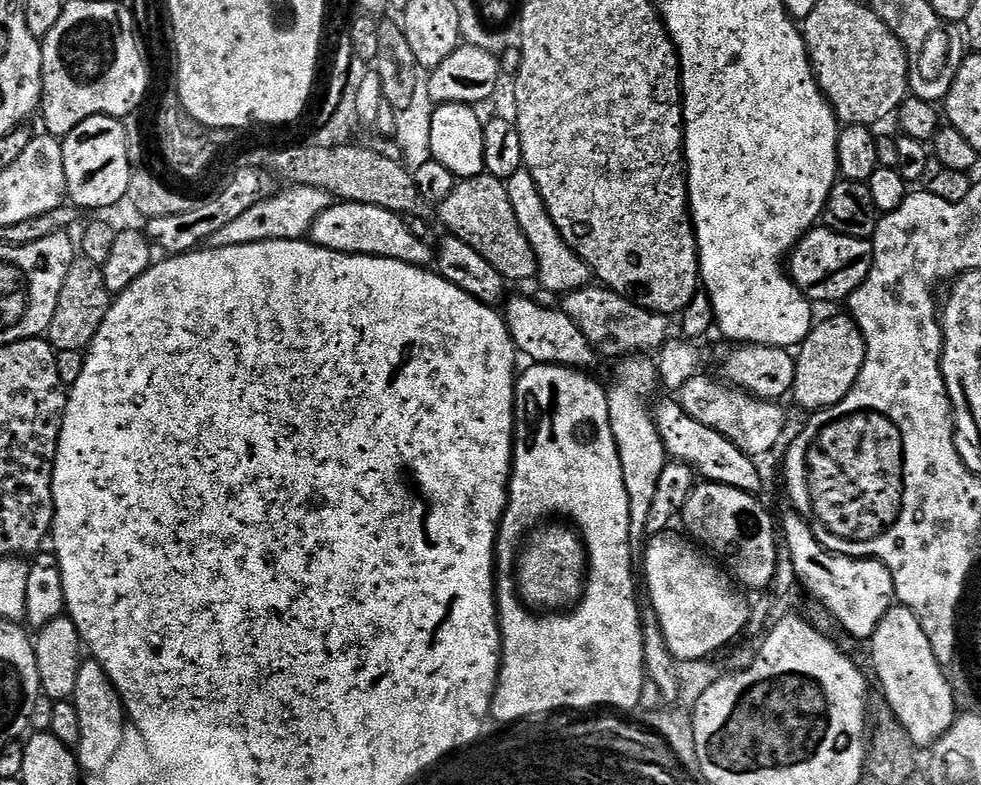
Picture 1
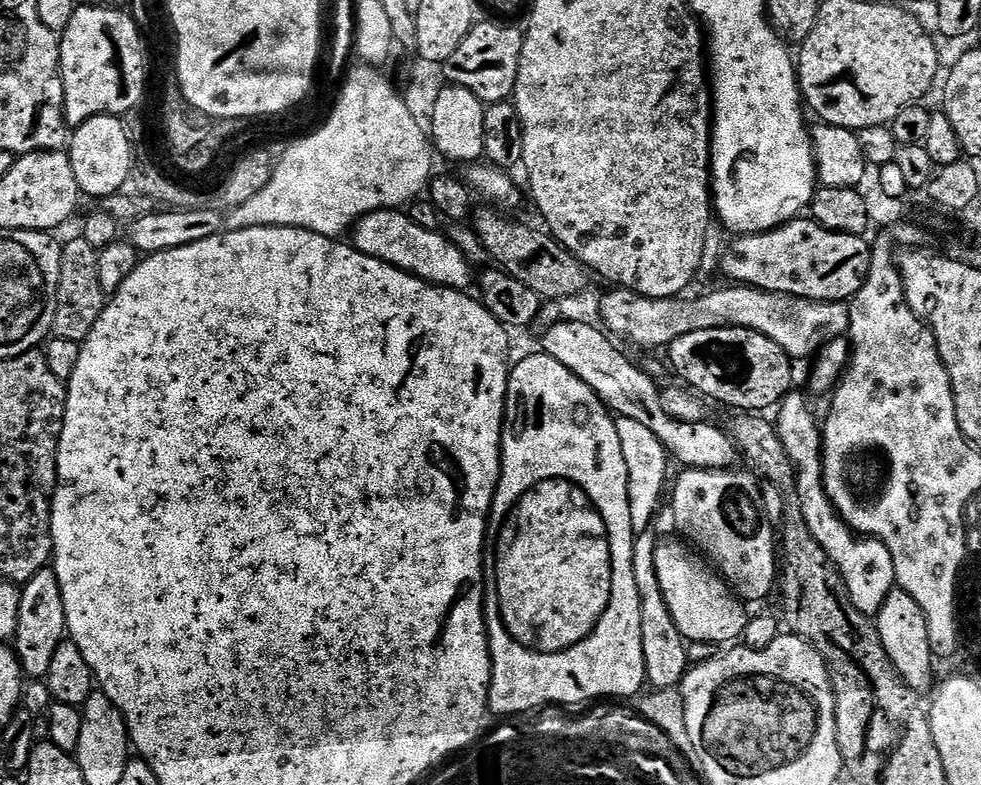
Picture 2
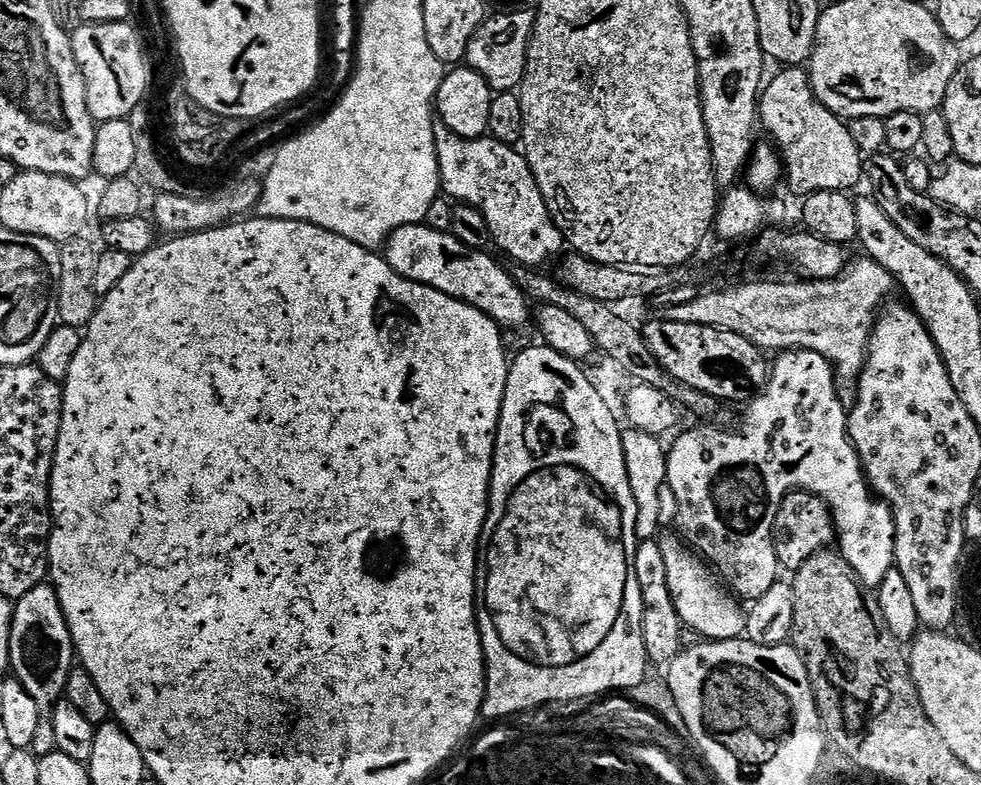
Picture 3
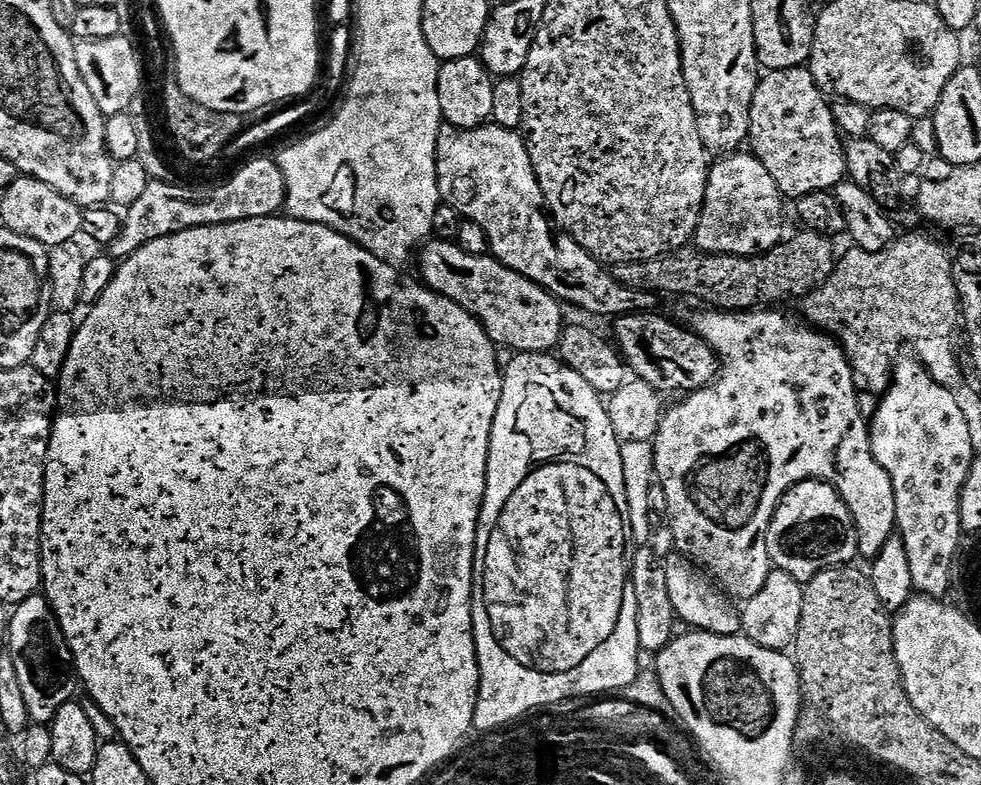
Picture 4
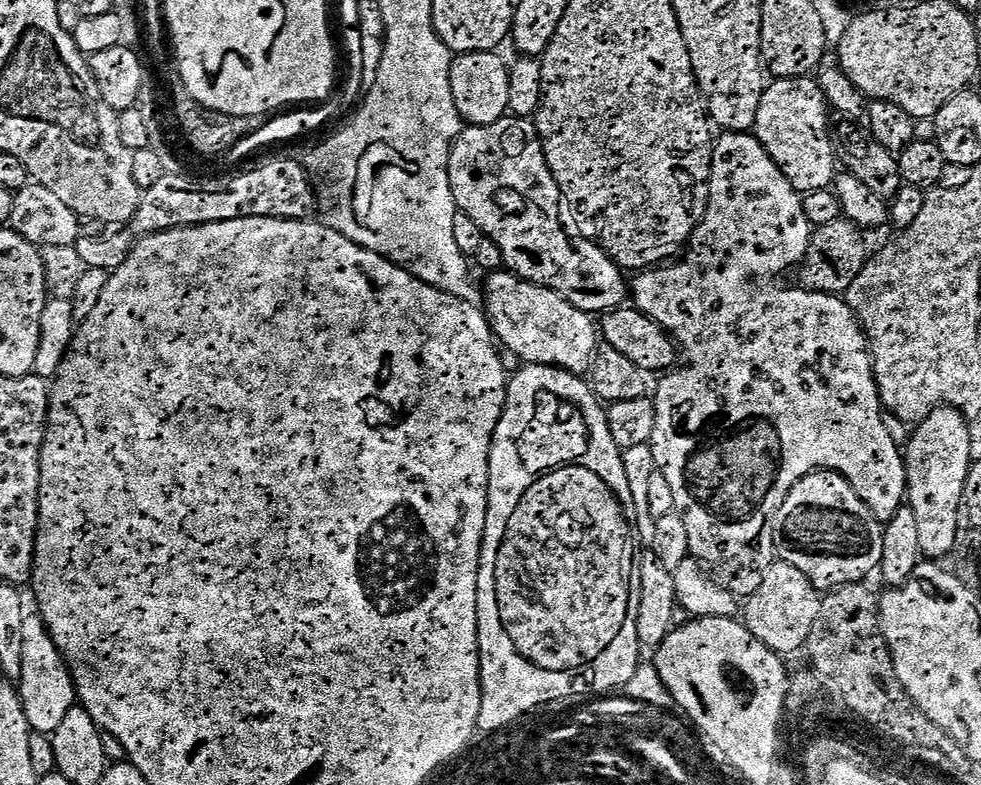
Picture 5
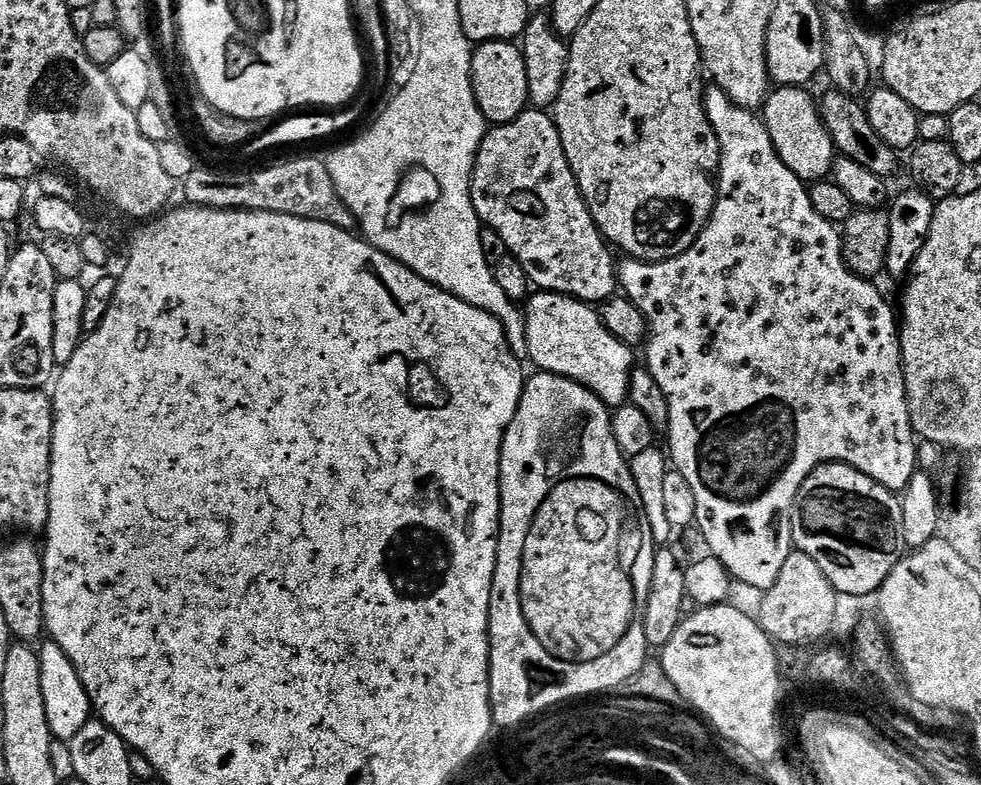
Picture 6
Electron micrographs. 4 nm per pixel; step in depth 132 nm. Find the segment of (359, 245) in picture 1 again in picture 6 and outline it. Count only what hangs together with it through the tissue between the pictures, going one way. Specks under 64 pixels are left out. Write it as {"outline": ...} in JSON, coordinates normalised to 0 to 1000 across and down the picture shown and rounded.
{"outline":[[[546,369],[537,378],[532,401],[538,442],[538,459],[546,462],[551,474],[563,474],[566,479],[576,479],[579,484],[599,494],[621,521],[627,522],[640,510],[641,476],[646,468],[644,460],[645,445],[641,439],[630,436],[622,420],[612,409],[611,396],[604,389],[593,382],[586,382],[584,377],[574,377],[568,372]]]}

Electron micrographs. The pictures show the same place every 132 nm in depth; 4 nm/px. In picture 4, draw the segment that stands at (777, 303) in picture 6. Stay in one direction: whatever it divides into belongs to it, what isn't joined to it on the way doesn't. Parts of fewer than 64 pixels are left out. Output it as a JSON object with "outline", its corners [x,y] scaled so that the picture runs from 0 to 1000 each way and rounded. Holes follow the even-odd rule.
{"outline":[[[758,196],[734,201],[731,209],[729,205],[725,210],[716,271],[717,320],[770,326],[772,321],[784,321],[800,299],[799,280],[795,274],[801,260],[794,237],[771,197],[754,197]],[[795,395],[714,396],[718,397],[712,399],[705,408],[706,415],[709,417],[706,418],[708,427],[713,428],[723,445],[728,446],[731,455],[736,456],[740,468],[729,487],[708,496],[702,503],[705,504],[702,510],[687,516],[685,521],[682,518],[676,526],[673,549],[667,559],[667,600],[669,599],[670,604],[673,605],[673,617],[677,620],[678,634],[681,636],[681,652],[685,656],[683,671],[686,685],[689,687],[688,702],[721,725],[737,745],[743,761],[749,762],[751,766],[755,764],[754,767],[769,763],[774,753],[781,746],[783,734],[789,727],[789,720],[783,704],[783,673],[787,669],[787,656],[793,650],[795,636],[811,617],[815,617],[820,611],[830,610],[850,618],[856,633],[864,641],[864,648],[867,650],[869,657],[873,661],[873,674],[877,682],[877,708],[881,711],[883,708],[886,711],[894,710],[915,673],[913,666],[913,631],[911,629],[911,619],[907,614],[907,604],[903,604],[903,599],[899,599],[899,594],[893,587],[889,577],[887,540],[883,530],[881,535],[881,525],[877,521],[877,504],[873,501],[875,480],[869,473],[869,462],[865,461],[860,445],[844,424],[837,423],[820,410],[810,413],[809,409],[802,408],[795,399],[798,396]]]}

